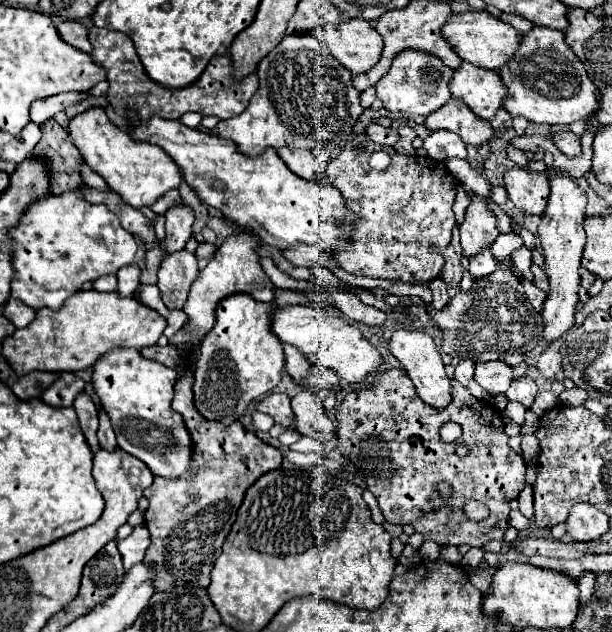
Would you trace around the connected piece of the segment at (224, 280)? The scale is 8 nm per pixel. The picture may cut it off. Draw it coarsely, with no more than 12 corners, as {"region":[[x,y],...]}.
{"region":[[248,227],[222,241],[184,305],[190,327],[170,339],[190,351],[232,293],[274,301]]}

